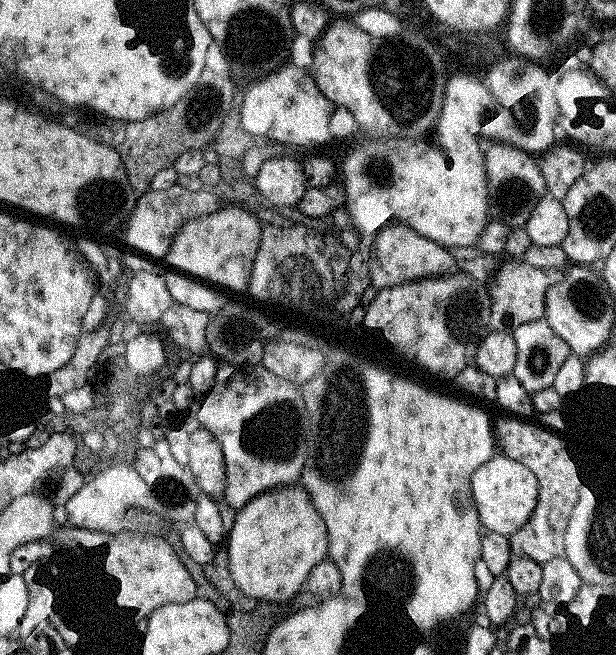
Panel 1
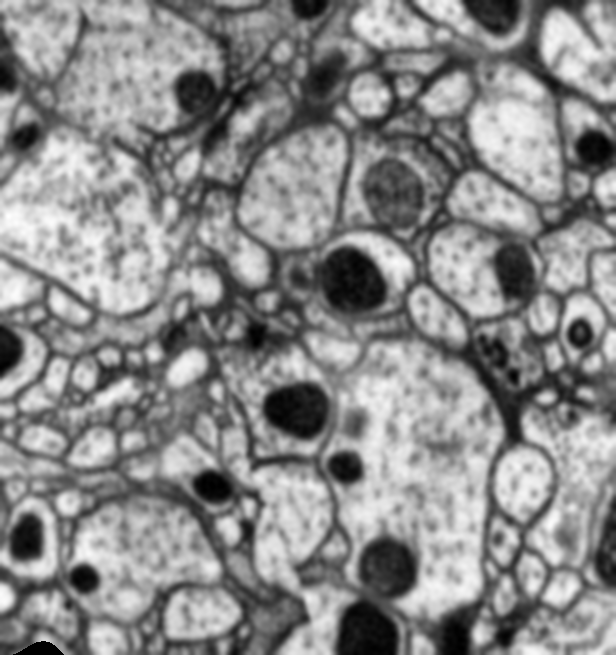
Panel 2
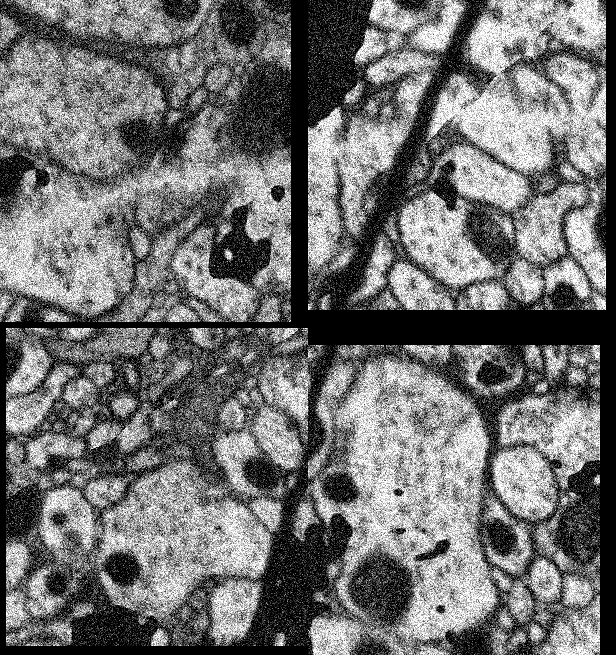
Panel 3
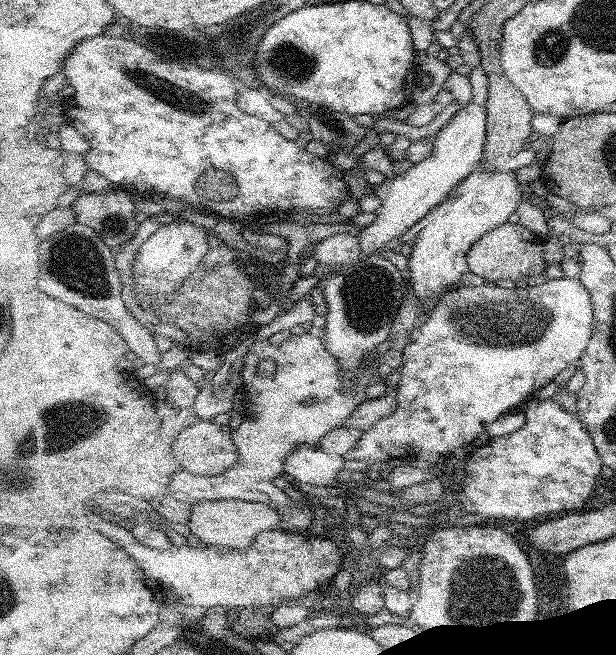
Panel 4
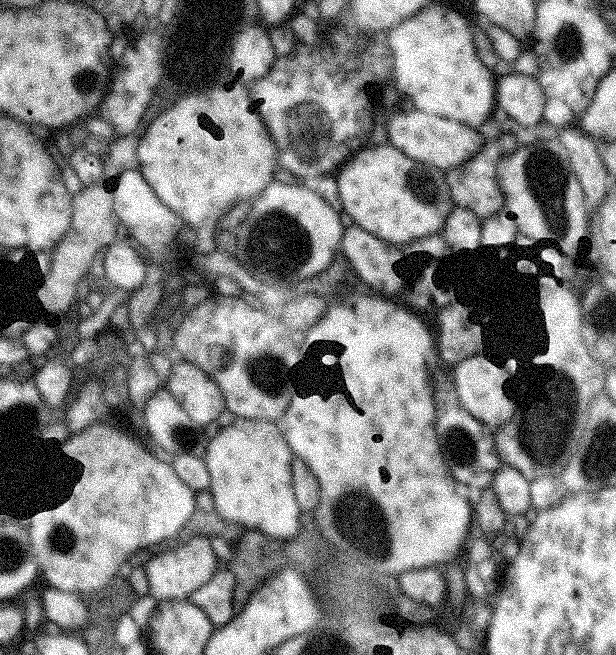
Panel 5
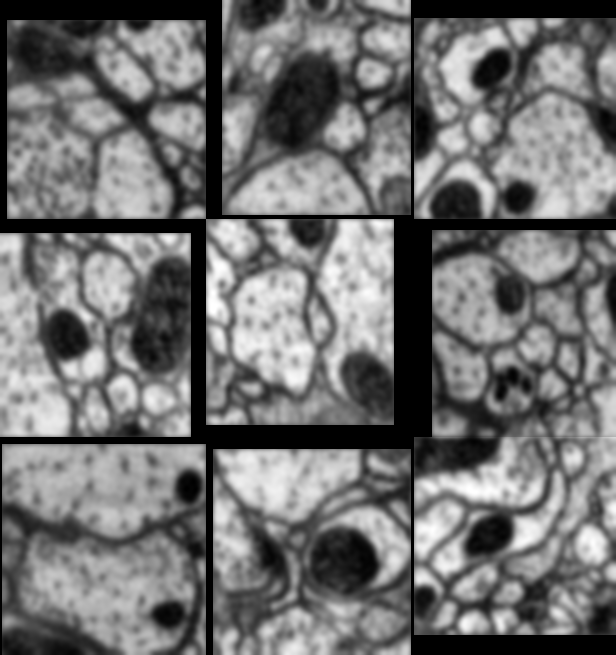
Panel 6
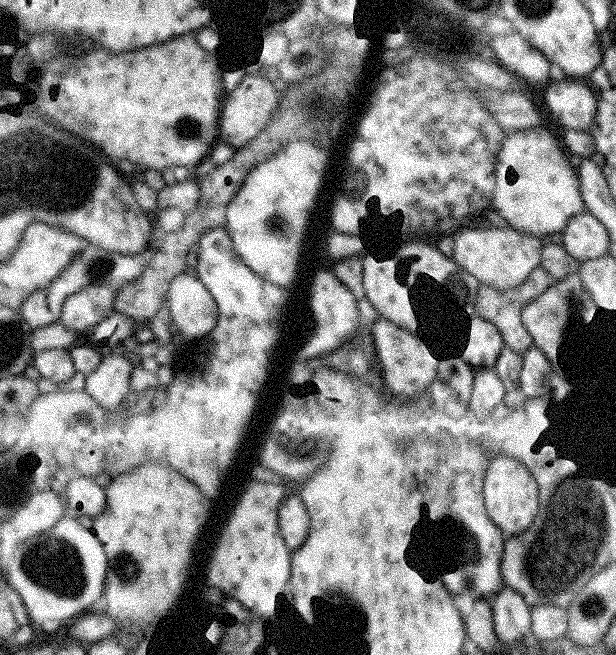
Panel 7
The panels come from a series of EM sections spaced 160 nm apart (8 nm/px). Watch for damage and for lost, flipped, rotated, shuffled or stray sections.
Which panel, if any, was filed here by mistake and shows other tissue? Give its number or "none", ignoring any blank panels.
4

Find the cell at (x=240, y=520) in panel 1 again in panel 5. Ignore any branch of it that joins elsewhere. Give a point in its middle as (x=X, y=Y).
(x=250, y=463)

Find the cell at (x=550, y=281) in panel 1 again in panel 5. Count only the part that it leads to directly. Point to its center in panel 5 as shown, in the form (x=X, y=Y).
(x=475, y=185)

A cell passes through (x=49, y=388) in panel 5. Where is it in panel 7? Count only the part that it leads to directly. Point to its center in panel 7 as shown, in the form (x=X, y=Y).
(x=106, y=387)

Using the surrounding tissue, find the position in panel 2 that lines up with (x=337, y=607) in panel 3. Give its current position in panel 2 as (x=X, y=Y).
(x=337, y=597)

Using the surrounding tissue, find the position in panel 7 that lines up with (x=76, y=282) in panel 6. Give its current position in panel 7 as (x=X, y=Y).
(x=477, y=489)

